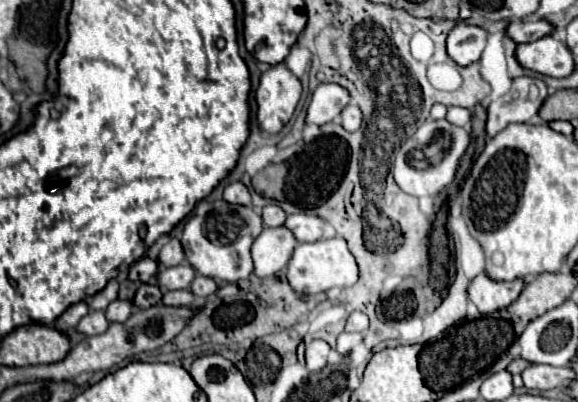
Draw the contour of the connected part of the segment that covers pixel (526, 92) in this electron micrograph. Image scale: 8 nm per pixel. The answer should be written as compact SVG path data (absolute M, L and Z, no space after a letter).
M518 77L508 95L492 101L486 111L486 135L494 137L510 123L540 123L538 111L548 97L546 85L536 77Z

